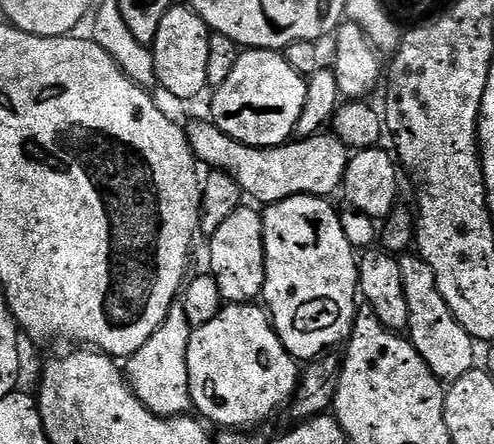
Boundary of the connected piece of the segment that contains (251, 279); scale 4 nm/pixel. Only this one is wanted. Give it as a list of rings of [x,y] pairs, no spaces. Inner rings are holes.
[[[243,204],[238,210],[216,228],[214,234],[209,235],[210,242],[210,266],[209,273],[214,275],[216,284],[220,284],[220,296],[226,304],[250,304],[262,298],[262,289],[266,279],[266,253],[264,252],[264,228],[262,227],[262,214],[254,211],[255,207],[250,204]]]

